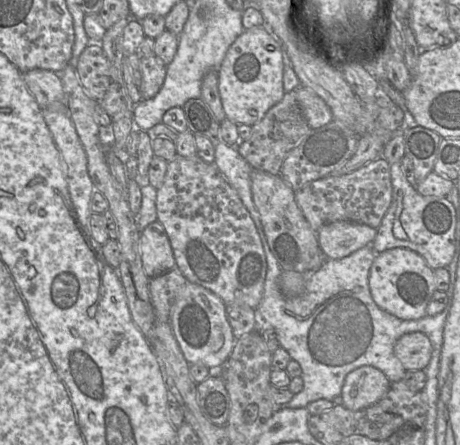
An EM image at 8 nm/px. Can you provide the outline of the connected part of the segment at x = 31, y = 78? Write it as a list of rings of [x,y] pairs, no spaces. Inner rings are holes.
[[[43,69],[22,73],[27,89],[41,110],[55,104],[65,104],[65,93],[59,73]]]

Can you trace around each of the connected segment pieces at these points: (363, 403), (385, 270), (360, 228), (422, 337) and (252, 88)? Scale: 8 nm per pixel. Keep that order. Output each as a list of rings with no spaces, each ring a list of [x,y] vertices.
[[[362,366],[346,376],[337,402],[352,411],[363,410],[383,398],[390,386],[391,382],[382,371]]]
[[[396,247],[377,253],[370,267],[369,289],[373,301],[382,310],[402,320],[426,316],[426,307],[436,291],[434,269],[417,252]]]
[[[351,221],[326,223],[316,232],[318,244],[328,259],[344,258],[372,243],[377,228]]]
[[[410,332],[396,341],[394,353],[406,371],[425,371],[432,357],[432,344],[424,333]]]
[[[262,26],[244,30],[228,49],[218,71],[218,89],[226,118],[251,127],[261,121],[285,94],[283,70],[279,43]]]

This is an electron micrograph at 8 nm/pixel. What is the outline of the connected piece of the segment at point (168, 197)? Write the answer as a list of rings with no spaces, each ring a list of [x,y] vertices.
[[[177,154],[174,159],[168,162],[163,184],[157,189],[156,211],[157,221],[159,221],[165,228],[166,234],[173,249],[176,267],[189,282],[198,284],[210,290],[225,304],[245,304],[253,309],[258,307],[263,296],[264,282],[267,272],[267,262],[261,239],[248,210],[243,205],[237,192],[226,181],[214,163],[206,163],[197,155],[193,157],[182,157]]]

